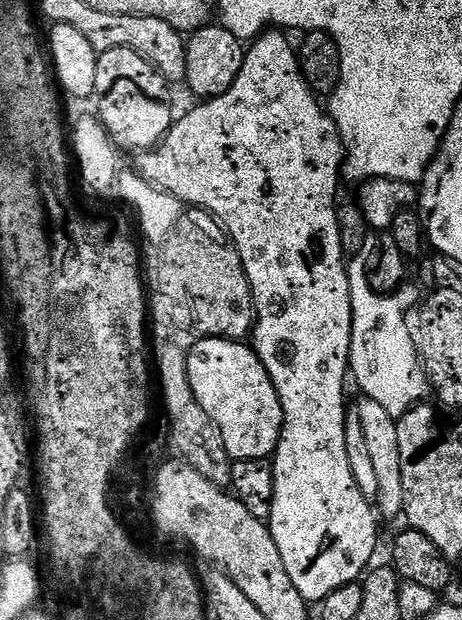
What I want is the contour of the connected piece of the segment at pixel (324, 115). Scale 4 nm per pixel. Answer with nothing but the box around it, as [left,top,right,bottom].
[138,30,380,602]

